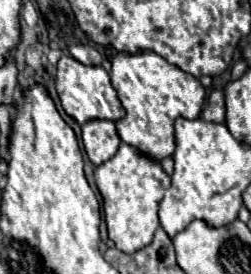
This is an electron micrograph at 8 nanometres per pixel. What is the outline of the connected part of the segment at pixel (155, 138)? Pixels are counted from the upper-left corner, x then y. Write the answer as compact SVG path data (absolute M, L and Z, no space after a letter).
M155 51L117 53L111 63L111 83L127 111L127 115L117 121L117 133L121 141L147 153L155 161L171 157L175 151L173 121L177 117L199 117L205 101L205 87L199 83L199 79L167 63L167 59L163 59Z

